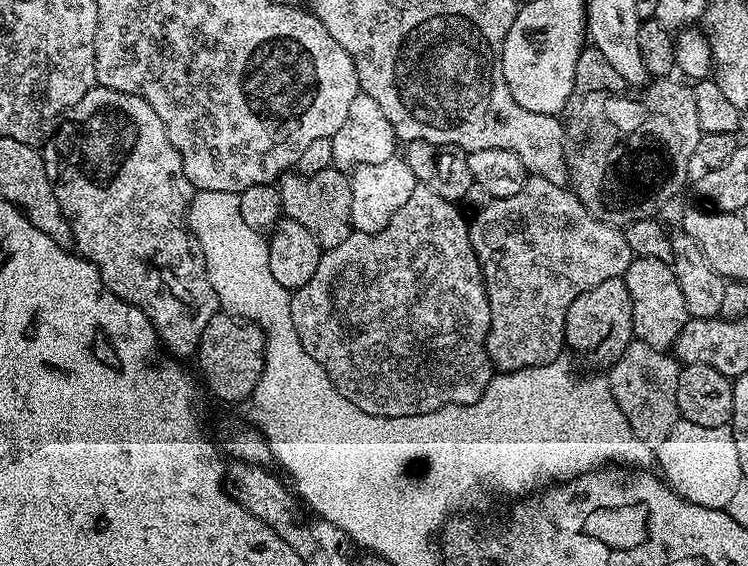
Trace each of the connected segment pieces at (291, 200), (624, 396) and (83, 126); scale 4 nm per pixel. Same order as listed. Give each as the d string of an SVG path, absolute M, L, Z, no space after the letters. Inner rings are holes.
M335 166L318 170L316 174L309 176L296 170L289 171L278 181L283 215L306 226L306 230L310 230L310 234L314 234L314 238L320 243L321 249L339 246L354 231L350 218L351 185L351 179Z
M633 339L630 346L614 362L607 373L608 384L630 428L640 439L641 445L657 446L670 435L680 415L678 410L678 374L681 365L675 355L646 346L646 342Z
M97 86L91 88L73 108L69 108L64 113L62 119L55 125L54 131L47 137L42 148L42 155L46 166L46 178L50 178L50 186L54 190L54 198L58 198L58 206L62 206L62 214L66 214L66 222L72 231L75 251L94 265L102 282L106 282L106 286L115 296L143 310L146 318L150 318L161 345L171 355L177 358L195 357L196 347L202 338L202 330L206 330L206 322L210 322L210 318L214 318L221 311L221 306L214 294L214 286L210 286L202 246L188 226L188 204L192 201L194 189L186 178L186 170L182 170L182 158L178 150L174 150L166 134L166 126L162 126L162 118L154 114L154 108L148 102L134 94Z

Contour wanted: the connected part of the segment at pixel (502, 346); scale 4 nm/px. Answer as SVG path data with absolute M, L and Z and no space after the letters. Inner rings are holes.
M529 175L524 182L524 188L518 190L518 194L510 194L510 198L498 198L485 195L472 208L472 216L468 220L468 233L472 239L472 245L476 251L476 257L480 263L480 269L484 275L486 286L486 298L490 302L490 330L488 331L488 358L492 361L493 369L500 372L517 372L530 366L542 366L544 363L561 359L565 351L564 327L566 326L566 310L570 310L570 302L578 298L578 294L586 294L586 290L594 290L598 282L606 282L606 278L621 278L627 272L634 259L630 246L626 242L623 231L615 224L607 224L598 218L576 197L576 193L567 187L546 182L544 176Z

